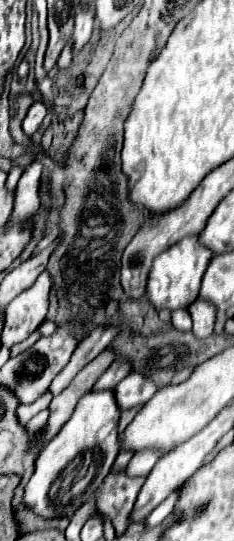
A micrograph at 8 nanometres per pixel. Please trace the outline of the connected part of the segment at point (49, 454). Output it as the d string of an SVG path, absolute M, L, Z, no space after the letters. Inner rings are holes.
M110 390L88 392L56 438L38 452L36 470L24 488L24 506L46 520L62 516L70 518L104 482L114 464L114 458L118 456L118 418L120 410ZM86 456L92 456L94 464L86 464Z

